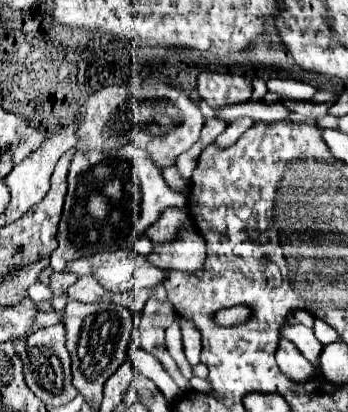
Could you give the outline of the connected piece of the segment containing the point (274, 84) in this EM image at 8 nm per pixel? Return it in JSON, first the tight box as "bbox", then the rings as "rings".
{"bbox":[267,78,315,100],"rings":[[[275,78],[275,80],[269,80],[267,82],[267,88],[279,96],[285,96],[285,98],[291,98],[291,100],[307,100],[315,94],[315,86],[313,84],[307,84],[307,82],[299,82],[299,80],[281,80],[281,78]]]}

